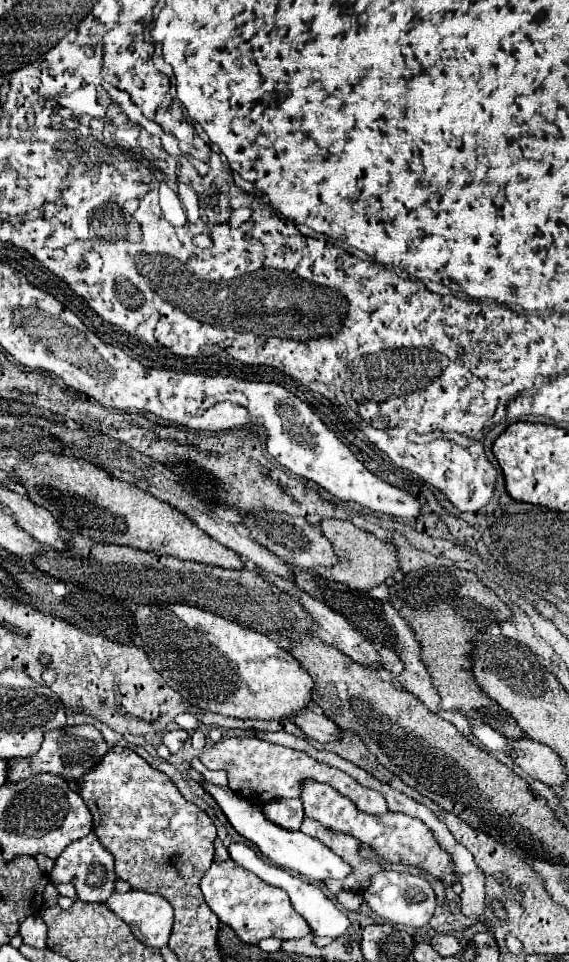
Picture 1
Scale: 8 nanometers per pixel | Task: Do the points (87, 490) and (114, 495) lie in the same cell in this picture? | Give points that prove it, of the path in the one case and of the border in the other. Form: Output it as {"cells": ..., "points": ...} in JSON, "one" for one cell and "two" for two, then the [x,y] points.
{"cells":"one","points":[[101,490]]}

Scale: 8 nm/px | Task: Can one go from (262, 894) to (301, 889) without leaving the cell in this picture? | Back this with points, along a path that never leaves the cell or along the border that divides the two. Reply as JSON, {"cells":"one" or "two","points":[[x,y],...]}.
{"cells":"two","points":[[249,870],[249,872],[256,874],[268,885],[285,890],[291,899],[293,908],[303,917]]}

